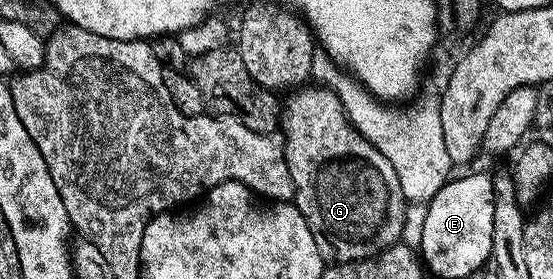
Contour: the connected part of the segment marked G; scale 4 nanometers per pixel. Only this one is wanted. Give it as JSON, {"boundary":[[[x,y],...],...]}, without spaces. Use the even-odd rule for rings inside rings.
{"boundary":[[[307,84],[288,93],[281,110],[281,134],[285,139],[289,176],[293,176],[293,205],[305,216],[305,224],[313,232],[313,240],[317,240],[317,252],[321,252],[324,263],[361,262],[400,241],[409,202],[403,197],[397,172],[378,148],[355,130],[334,91],[324,85]]]}

